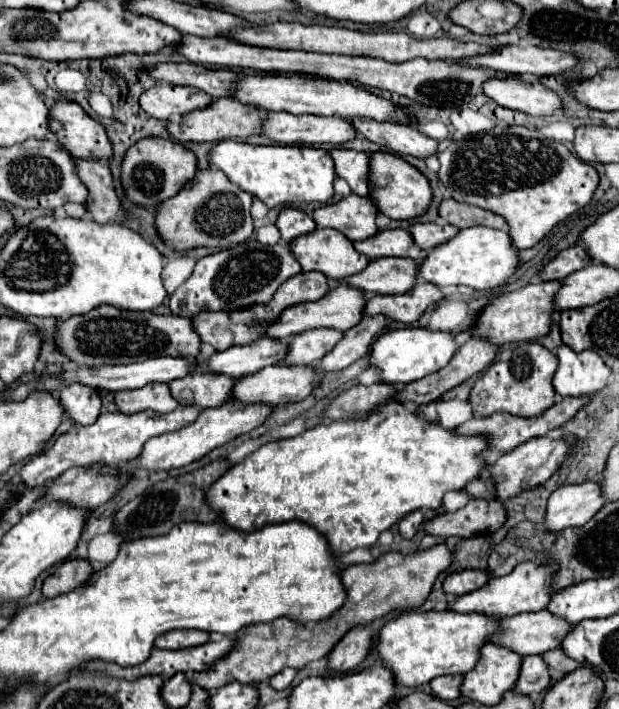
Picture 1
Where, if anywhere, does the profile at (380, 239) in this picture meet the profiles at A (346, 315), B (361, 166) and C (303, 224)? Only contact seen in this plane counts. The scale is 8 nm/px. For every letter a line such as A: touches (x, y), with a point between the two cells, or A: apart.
A: apart
B: apart
C: apart

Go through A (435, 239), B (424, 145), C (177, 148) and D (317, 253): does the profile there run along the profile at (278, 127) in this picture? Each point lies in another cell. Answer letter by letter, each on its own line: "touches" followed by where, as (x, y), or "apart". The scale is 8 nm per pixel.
A: apart
B: touches (354, 127)
C: apart
D: apart

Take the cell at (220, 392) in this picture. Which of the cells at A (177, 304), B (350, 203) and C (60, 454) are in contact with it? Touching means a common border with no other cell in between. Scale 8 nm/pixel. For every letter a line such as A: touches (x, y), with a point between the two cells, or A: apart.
A: apart
B: apart
C: touches (191, 404)

